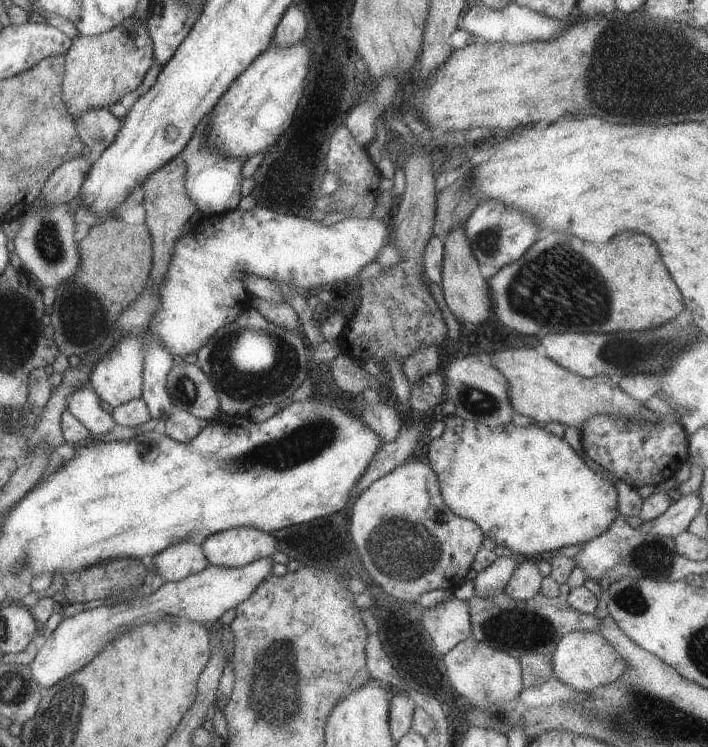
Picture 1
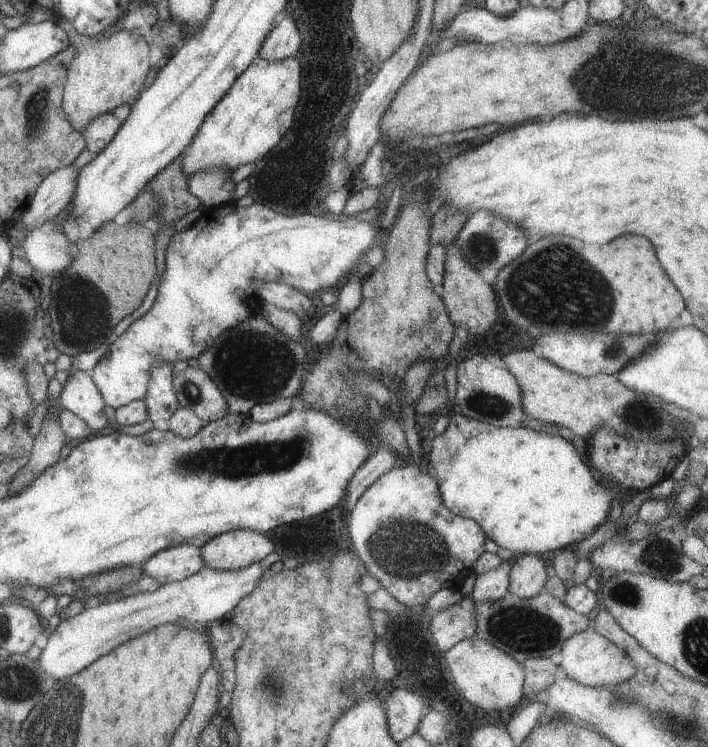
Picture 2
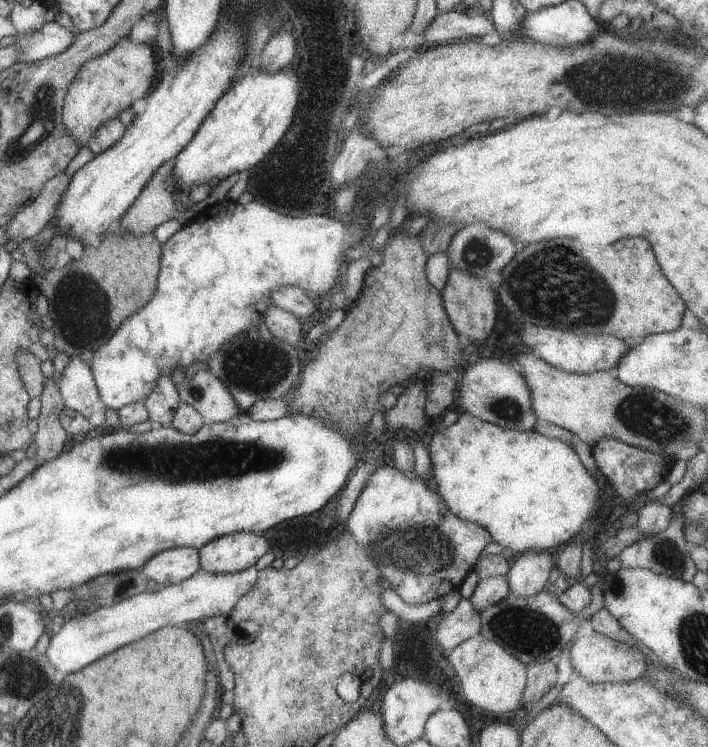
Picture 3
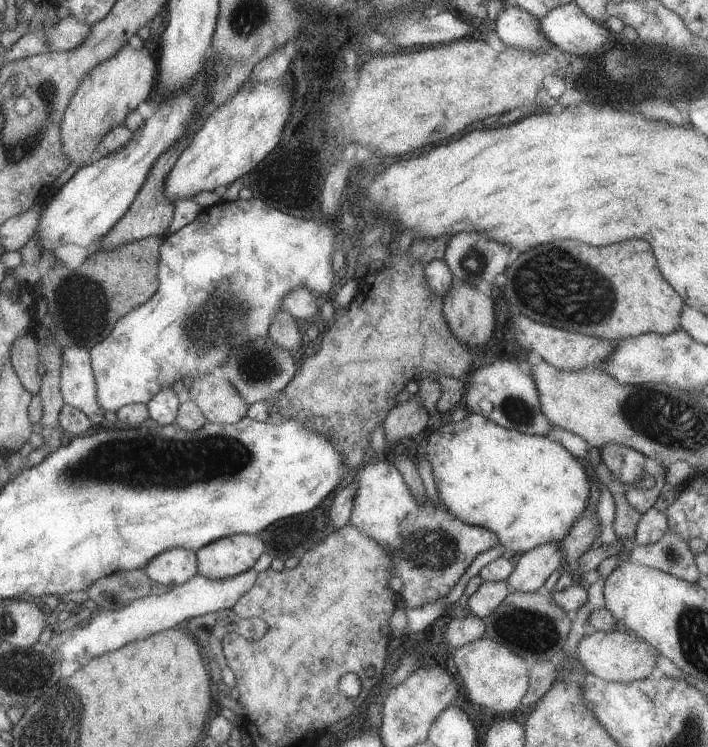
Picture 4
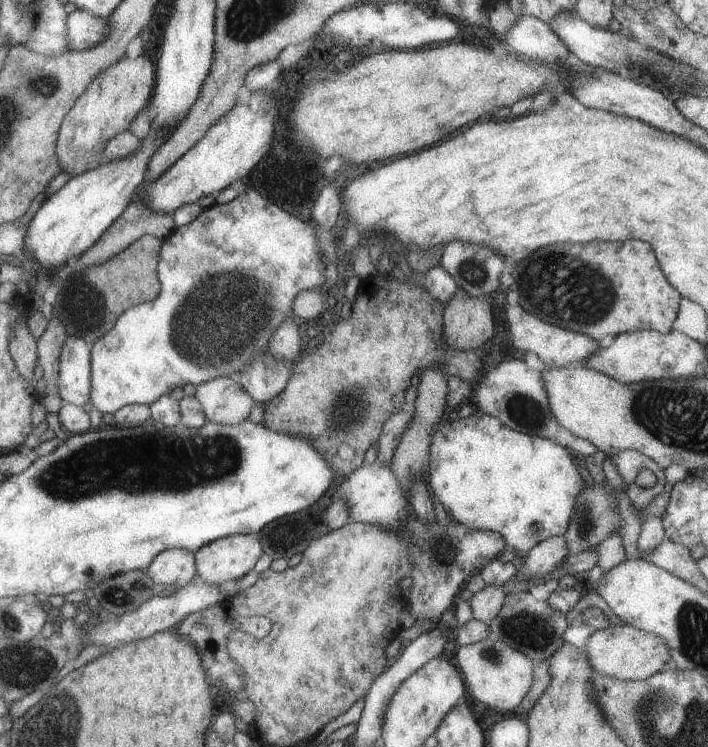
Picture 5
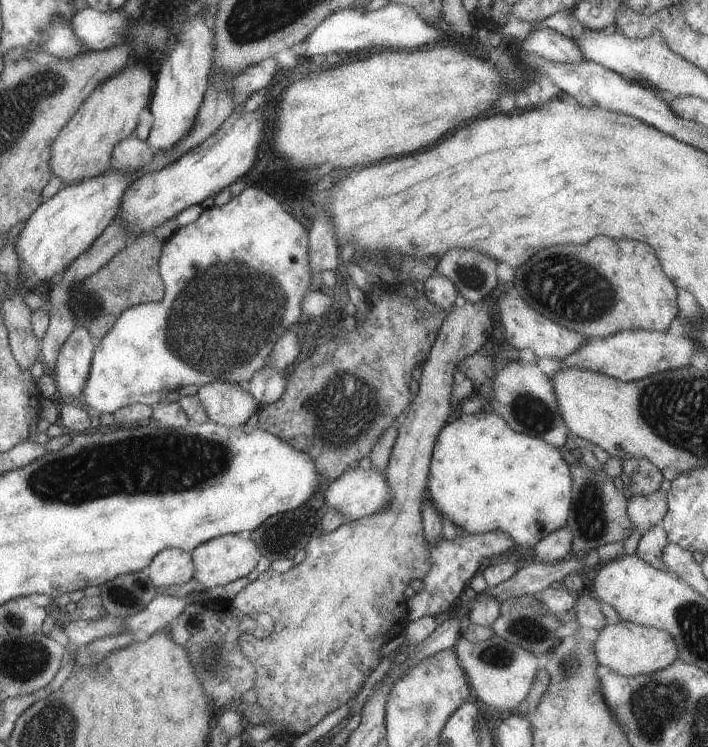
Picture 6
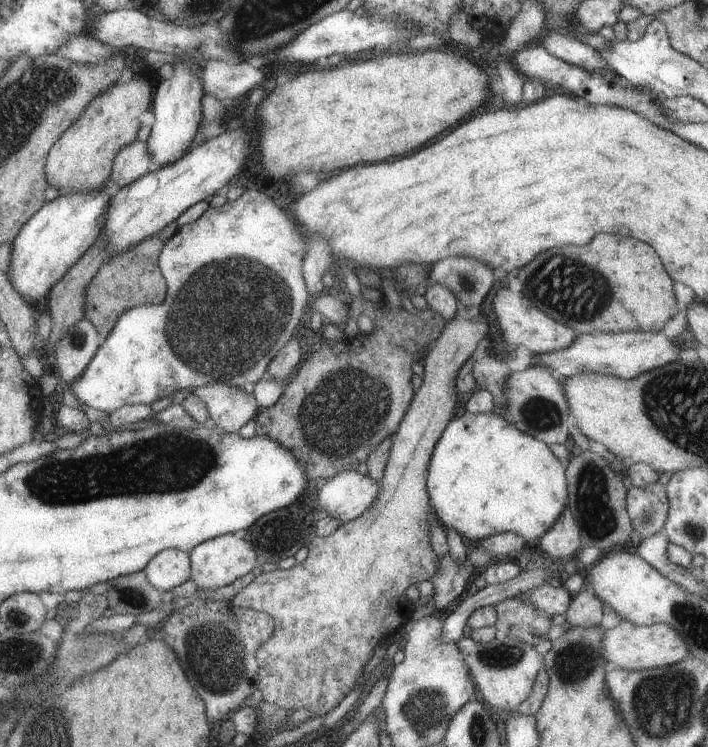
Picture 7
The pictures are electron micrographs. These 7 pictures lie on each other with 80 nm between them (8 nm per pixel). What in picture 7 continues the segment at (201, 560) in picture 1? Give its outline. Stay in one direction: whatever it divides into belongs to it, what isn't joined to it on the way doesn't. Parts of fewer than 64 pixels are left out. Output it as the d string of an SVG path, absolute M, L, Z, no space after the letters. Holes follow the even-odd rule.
M178 549L161 550L142 572L151 586L161 592L169 591L190 579L189 554Z

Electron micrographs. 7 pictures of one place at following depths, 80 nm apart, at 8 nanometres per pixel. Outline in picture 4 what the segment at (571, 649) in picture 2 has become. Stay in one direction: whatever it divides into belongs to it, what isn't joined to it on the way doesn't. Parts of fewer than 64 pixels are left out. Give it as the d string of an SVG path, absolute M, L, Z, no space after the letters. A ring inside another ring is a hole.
M619 629L607 632L595 630L592 634L583 636L575 652L575 658L584 668L584 672L606 681L619 682L643 680L658 673L655 667L658 655L648 642Z

